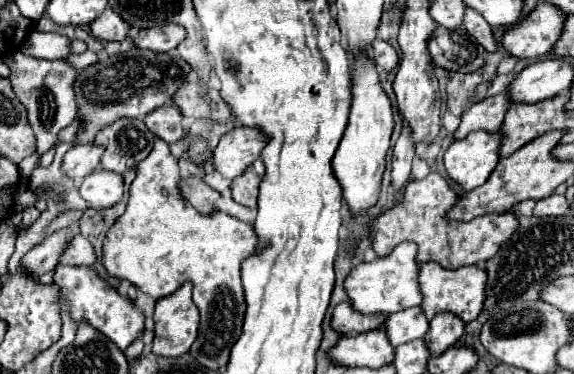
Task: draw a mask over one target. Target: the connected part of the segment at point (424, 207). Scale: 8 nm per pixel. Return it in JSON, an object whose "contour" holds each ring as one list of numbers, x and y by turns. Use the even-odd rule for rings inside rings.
{"contour":[[430,173,420,181,410,181,404,187,400,201,372,223,372,229,376,231,374,251,378,253,378,257,386,257,402,241,414,241,418,243,418,263,436,261,444,269,458,269,462,265,492,259,498,249,518,231,520,223,512,211,484,215,480,219,472,219,470,223,450,221,448,211,456,203,456,191,448,185,446,179,442,179,440,173]]}

